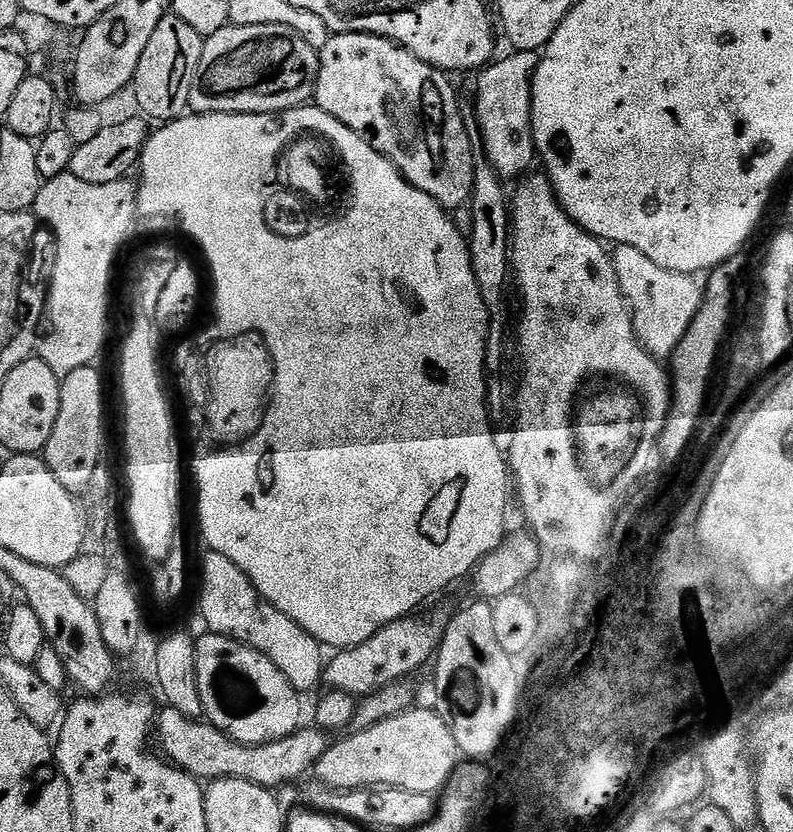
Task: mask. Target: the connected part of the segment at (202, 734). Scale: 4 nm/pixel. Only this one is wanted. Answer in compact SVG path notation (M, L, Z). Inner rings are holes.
M167 706L159 709L154 736L157 741L160 739L159 751L171 763L201 782L238 778L269 790L280 790L283 784L292 784L307 772L309 775L322 754L326 754L330 743L329 737L321 729L304 726L286 738L269 744L243 744L215 728L207 719L187 716Z

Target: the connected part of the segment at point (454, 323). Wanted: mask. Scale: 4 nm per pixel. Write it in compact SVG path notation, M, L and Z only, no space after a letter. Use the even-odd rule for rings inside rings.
M305 106L270 114L185 114L157 128L160 129L149 135L140 152L136 207L154 214L179 214L194 230L203 234L204 247L210 251L214 267L218 269L222 330L245 333L249 328L270 334L280 379L274 411L268 417L268 425L260 431L258 442L204 465L204 484L194 495L196 508L200 511L200 532L211 551L222 554L222 558L230 558L230 562L250 578L260 597L282 610L286 618L294 618L294 622L298 622L298 626L302 626L302 630L306 630L306 634L313 636L321 646L332 647L332 650L353 648L378 634L378 630L390 622L413 615L419 604L446 591L455 580L464 575L465 579L506 535L510 469L505 453L501 445L500 448L496 445L496 436L488 425L490 413L484 351L488 345L490 317L474 278L468 240L456 229L451 215L430 198L430 194L422 194L422 190L411 184L385 156L378 154L361 133L350 130L350 126L338 122L338 118L326 114L326 110L321 108ZM306 128L316 128L316 132L332 136L350 174L350 195L347 207L332 223L332 229L316 232L316 236L308 236L308 240L288 244L276 240L276 236L268 236L264 220L260 220L260 180L264 180L275 150L280 149L291 135Z

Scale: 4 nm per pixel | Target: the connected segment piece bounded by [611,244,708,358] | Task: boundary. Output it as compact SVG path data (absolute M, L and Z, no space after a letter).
M625 244L615 245L611 257L620 283L620 292L632 312L636 337L651 356L671 357L678 342L682 342L682 334L690 330L690 322L694 322L698 306L702 306L708 285L708 272L666 270L666 266L658 266L658 262L646 258L642 250L634 250L634 246Z

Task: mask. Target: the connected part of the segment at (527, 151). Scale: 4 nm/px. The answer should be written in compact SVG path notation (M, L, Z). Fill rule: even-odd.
M513 51L511 55L489 63L479 73L480 85L476 88L476 124L484 143L483 155L508 182L523 177L531 169L532 160L534 164L537 159L532 137L532 76L540 61L535 52Z

